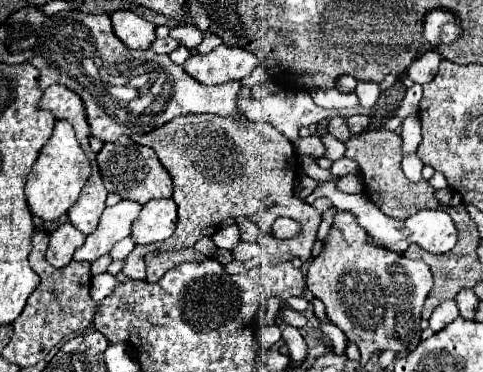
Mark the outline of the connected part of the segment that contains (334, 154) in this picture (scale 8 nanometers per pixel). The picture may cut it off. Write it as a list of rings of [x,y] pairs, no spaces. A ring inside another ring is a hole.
[[[325,133],[325,135],[321,135],[321,139],[323,139],[324,141],[325,158],[335,162],[341,159],[341,157],[344,157],[346,149],[343,149],[342,143],[336,137],[333,137],[331,133]],[[327,144],[330,145],[332,148],[327,148]]]

